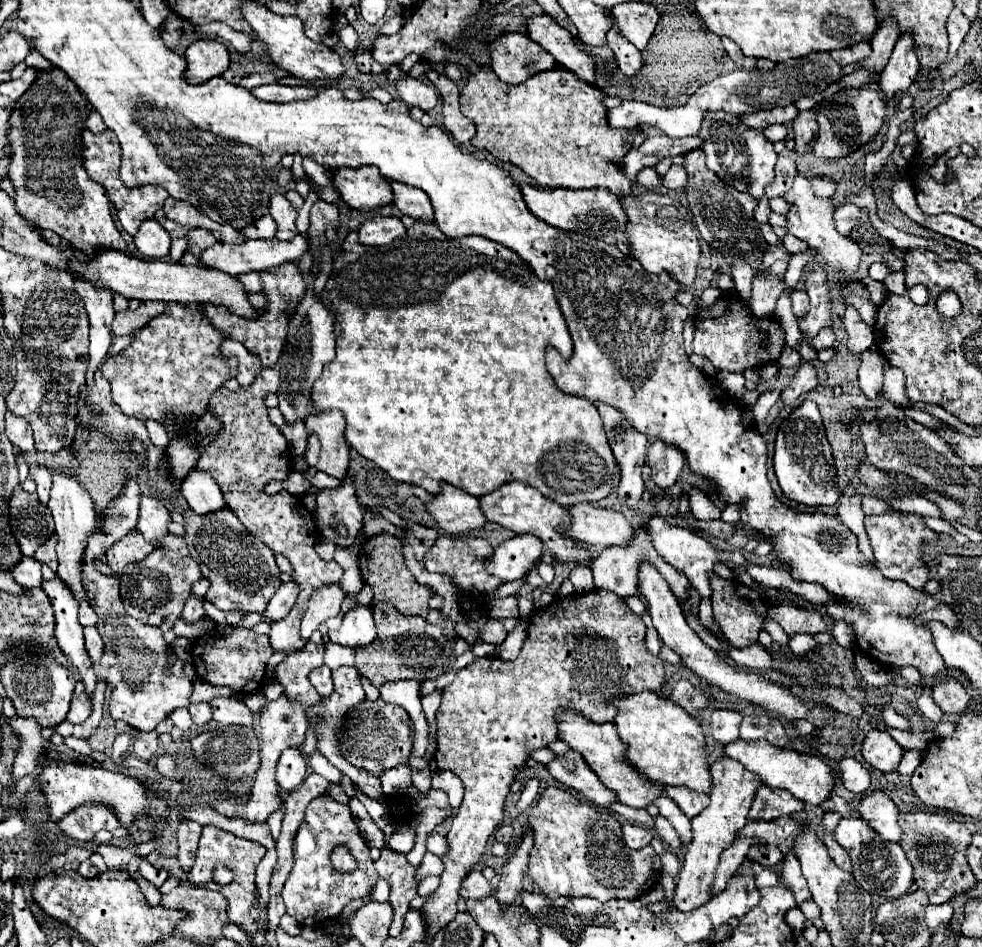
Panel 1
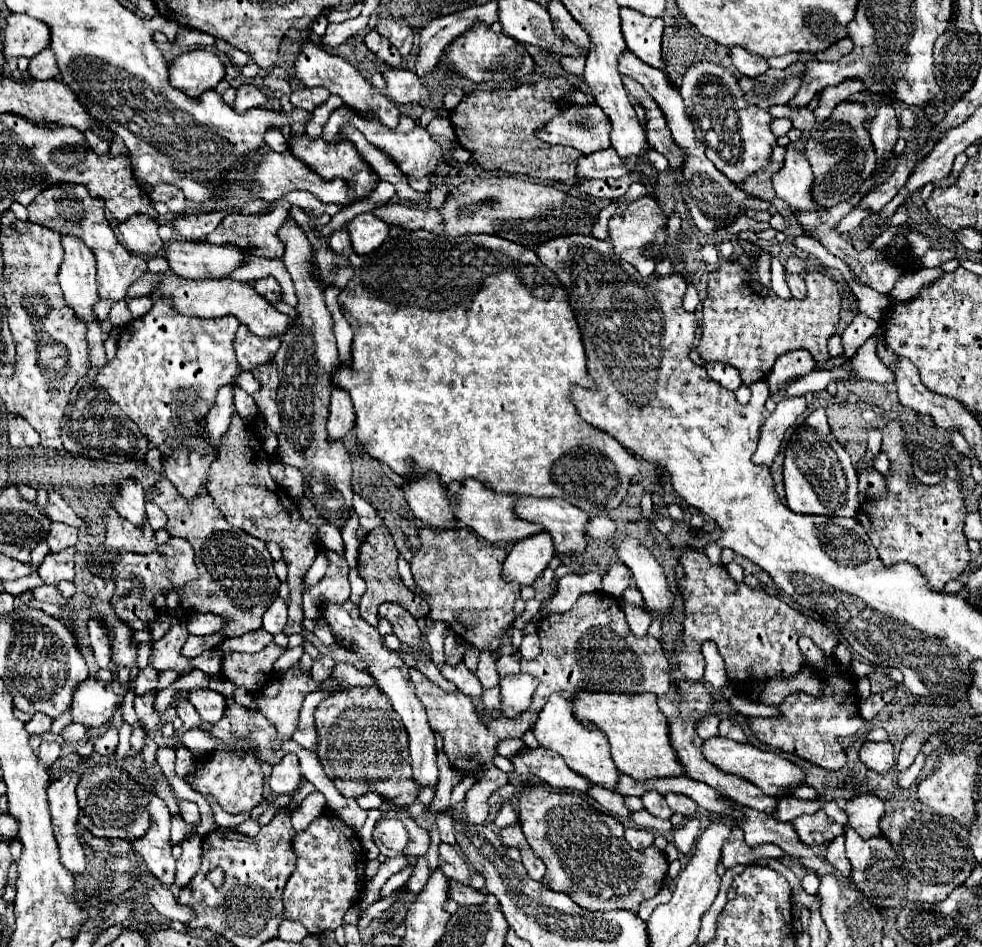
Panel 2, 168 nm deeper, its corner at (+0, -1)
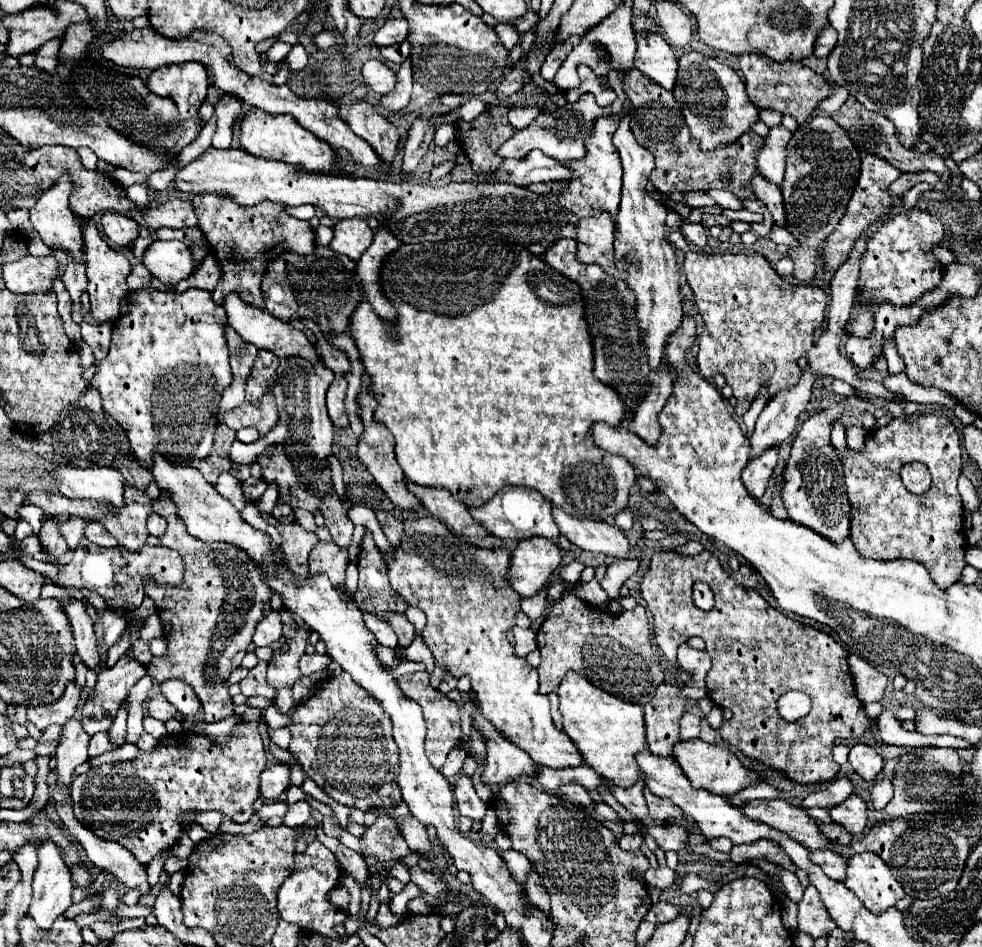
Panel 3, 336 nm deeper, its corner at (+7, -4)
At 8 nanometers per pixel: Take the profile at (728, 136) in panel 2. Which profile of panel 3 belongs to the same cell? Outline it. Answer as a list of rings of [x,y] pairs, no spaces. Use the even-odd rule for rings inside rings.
[[[700,52],[682,54],[682,58],[678,60],[678,78],[672,94],[676,102],[680,102],[692,138],[702,144],[702,152],[716,150],[718,144],[728,146],[730,142],[736,142],[736,138],[750,132],[752,124],[760,120],[758,110],[748,100],[744,82],[736,74],[736,70]]]

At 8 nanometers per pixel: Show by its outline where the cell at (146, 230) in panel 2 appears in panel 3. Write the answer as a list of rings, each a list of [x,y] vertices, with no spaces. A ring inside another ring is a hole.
[[[106,212],[102,218],[100,218],[100,224],[102,224],[102,232],[106,234],[106,238],[120,246],[120,248],[126,248],[130,246],[136,238],[138,238],[138,230],[140,226],[124,216],[124,214],[116,214],[116,212]]]

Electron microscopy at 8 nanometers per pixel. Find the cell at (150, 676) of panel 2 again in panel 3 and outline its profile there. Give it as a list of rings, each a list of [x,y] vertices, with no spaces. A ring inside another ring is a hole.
[[[126,700],[122,702],[122,706],[120,706],[120,710],[118,710],[118,716],[114,718],[114,724],[112,724],[112,728],[110,728],[110,738],[112,738],[112,742],[114,742],[114,746],[118,748],[118,746],[122,746],[124,744],[124,736],[126,736]]]

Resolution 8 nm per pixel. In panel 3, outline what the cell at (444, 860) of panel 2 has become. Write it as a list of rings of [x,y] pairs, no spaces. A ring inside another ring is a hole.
[[[400,802],[394,810],[390,810],[390,816],[398,822],[398,826],[400,826],[400,830],[402,830],[412,852],[428,854],[434,850],[432,842],[428,840],[426,826],[422,822],[418,822],[418,818],[410,816],[410,812],[406,810],[406,802]]]

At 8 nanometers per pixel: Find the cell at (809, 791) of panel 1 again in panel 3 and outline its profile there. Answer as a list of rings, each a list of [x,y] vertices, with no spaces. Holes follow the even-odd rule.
[[[700,738],[696,740],[682,740],[674,746],[672,756],[676,758],[678,766],[684,770],[684,774],[688,776],[688,780],[692,782],[692,786],[696,788],[704,788],[710,790],[714,794],[722,794],[722,796],[734,796],[736,792],[754,786],[760,782],[760,776],[756,770],[744,768],[742,762],[738,760],[736,754],[732,754],[728,748],[718,746],[718,744],[708,744]]]

